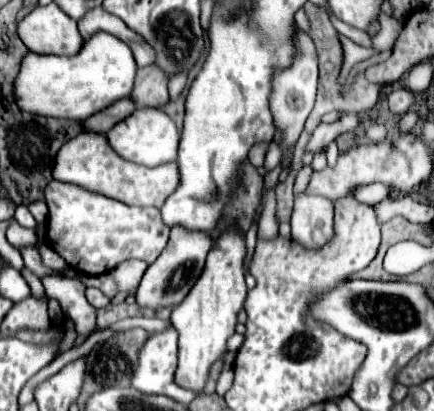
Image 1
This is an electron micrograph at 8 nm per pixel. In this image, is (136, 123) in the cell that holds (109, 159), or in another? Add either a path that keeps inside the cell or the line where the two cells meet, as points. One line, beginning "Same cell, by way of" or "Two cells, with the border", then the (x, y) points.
Two cells, with the border (106, 133), (113, 150), (121, 158), (129, 162), (146, 167), (155, 167), (176, 161)

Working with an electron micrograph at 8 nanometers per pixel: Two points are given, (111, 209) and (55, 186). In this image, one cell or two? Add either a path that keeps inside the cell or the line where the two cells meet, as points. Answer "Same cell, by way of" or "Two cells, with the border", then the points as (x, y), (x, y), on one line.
Same cell, by way of (83, 196)

